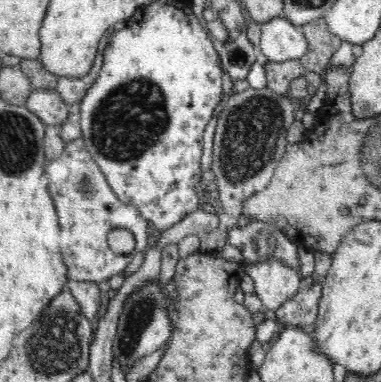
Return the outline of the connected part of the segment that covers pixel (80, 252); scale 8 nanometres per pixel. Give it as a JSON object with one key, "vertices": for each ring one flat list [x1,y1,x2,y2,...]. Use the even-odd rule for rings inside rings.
{"vertices":[[63,152,45,165,45,179,49,185,49,195,53,197,59,225,59,247,63,253,69,280,101,283,123,272,132,260,132,255,117,255,107,245,107,235,113,229,129,229,135,235,137,252,147,249,148,220,131,204,123,203,107,183,101,168,94,163,93,156,77,167,73,157]]}

